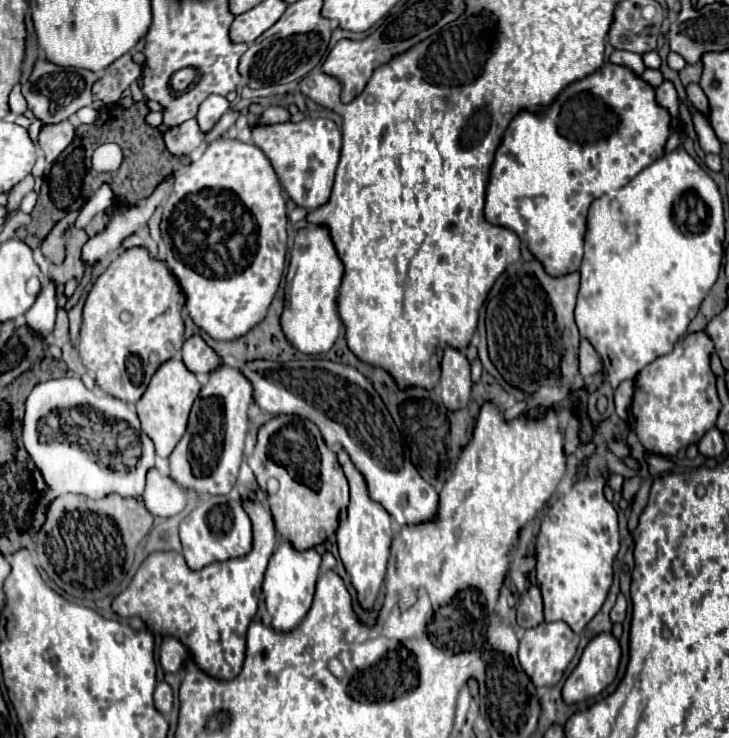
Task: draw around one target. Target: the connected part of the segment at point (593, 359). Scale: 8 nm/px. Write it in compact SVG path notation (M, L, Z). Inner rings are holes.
M581 339L581 349L579 349L579 369L585 377L595 375L599 371L603 371L603 363L599 359L599 353L591 347L591 343L587 339Z

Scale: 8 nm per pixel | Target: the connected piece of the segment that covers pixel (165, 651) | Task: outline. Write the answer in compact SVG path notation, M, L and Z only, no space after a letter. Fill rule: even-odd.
M173 637L163 639L159 647L159 663L163 671L179 671L183 661L187 659L187 649Z

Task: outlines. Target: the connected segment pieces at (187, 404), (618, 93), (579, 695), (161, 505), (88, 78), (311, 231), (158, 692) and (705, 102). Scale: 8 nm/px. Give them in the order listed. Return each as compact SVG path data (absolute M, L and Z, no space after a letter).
M173 357L173 359L165 361L151 377L147 391L137 401L137 415L141 421L141 429L155 443L159 457L169 457L171 451L175 449L175 445L179 443L179 439L183 437L185 427L187 427L187 417L189 417L195 397L199 395L199 389L201 389L201 385L195 377L195 373L187 371L181 357Z
M603 65L599 71L569 83L543 111L533 113L523 109L511 119L491 165L485 191L485 219L517 233L549 275L559 277L577 271L583 257L583 237L591 201L627 185L643 167L663 157L671 133L669 125L671 115L665 107L657 105L655 89L647 81L629 67Z
M611 633L595 635L563 683L563 701L571 705L599 695L615 679L619 659L621 647L617 639Z
M157 467L147 471L147 487L143 493L145 507L157 517L173 517L187 505L187 491L169 475L161 475Z
M39 59L33 67L33 73L31 73L29 81L21 87L21 93L27 99L29 109L33 111L33 115L49 125L49 123L59 123L59 121L67 119L69 115L73 115L77 109L81 109L85 105L91 105L93 103L91 87L97 79L99 77L93 71L65 69L65 67L59 67L51 61Z
M305 227L297 233L295 247L291 251L291 263L287 269L285 307L281 313L281 327L285 339L301 353L317 355L327 353L341 327L337 313L337 293L343 279L343 263L337 257L329 231L325 227Z
M163 681L155 687L155 693L153 693L153 699L155 699L155 709L163 715L169 715L171 713L171 703L173 703L173 691L171 687Z
M689 85L687 87L687 95L689 95L689 101L707 117L709 115L709 99L705 97L705 93L703 93L703 89L699 87L699 85Z

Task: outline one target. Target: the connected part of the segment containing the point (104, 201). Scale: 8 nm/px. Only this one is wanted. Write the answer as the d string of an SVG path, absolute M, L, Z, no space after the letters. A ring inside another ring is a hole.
M103 185L93 199L89 199L82 207L79 216L75 221L75 229L83 229L87 223L91 221L91 217L99 211L105 211L107 207L111 207L115 201L113 191L109 189L109 185Z

